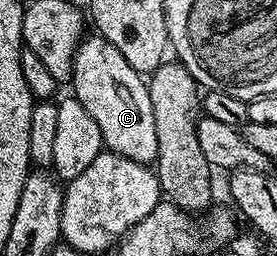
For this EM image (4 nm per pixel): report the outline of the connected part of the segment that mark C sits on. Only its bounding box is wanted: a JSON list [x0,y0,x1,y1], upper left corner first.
[69,35,157,165]

